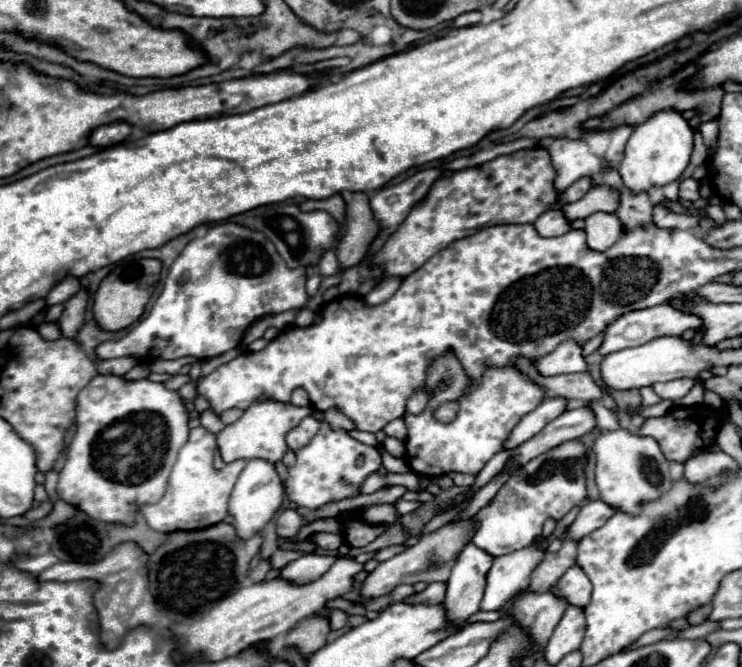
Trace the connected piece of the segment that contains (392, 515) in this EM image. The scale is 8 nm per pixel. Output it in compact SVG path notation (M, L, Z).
M374 505L362 513L364 521L370 525L392 525L396 521L396 507L392 505Z

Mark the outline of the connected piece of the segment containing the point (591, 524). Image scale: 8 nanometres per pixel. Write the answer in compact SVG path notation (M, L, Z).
M602 499L596 501L588 501L582 511L578 513L578 517L574 519L574 525L570 525L570 533L564 539L582 539L586 537L586 533L592 533L594 529L602 527L618 509L604 503Z

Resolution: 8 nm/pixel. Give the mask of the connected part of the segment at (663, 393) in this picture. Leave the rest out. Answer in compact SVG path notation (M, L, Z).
M674 379L674 381L666 381L666 383L656 383L654 391L658 393L660 399L670 399L676 401L680 397L684 397L692 387L694 387L694 379Z

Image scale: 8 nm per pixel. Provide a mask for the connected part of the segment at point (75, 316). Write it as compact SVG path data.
M84 287L64 303L64 313L60 317L64 337L68 337L68 339L76 337L76 333L78 333L82 321L84 321L86 303L88 303L88 291Z

